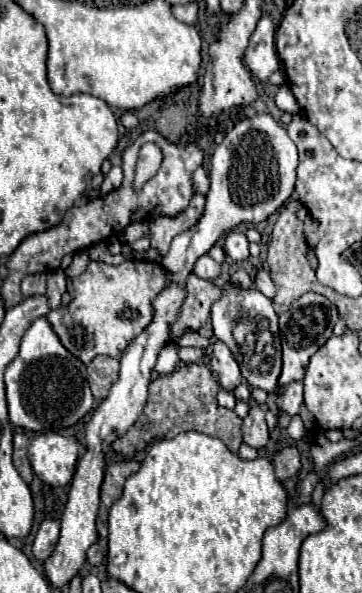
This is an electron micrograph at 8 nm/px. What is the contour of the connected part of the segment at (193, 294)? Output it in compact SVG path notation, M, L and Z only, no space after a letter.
M192 274L188 278L188 296L180 310L180 318L176 320L176 326L172 326L172 342L176 342L184 330L198 330L200 326L204 326L210 316L212 304L220 298L222 298L220 286Z

